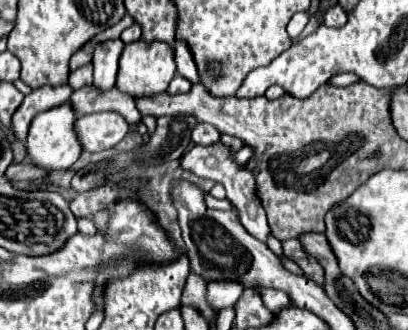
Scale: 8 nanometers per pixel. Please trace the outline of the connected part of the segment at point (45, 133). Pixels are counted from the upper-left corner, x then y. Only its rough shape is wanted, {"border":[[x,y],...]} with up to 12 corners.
{"border":[[69,104],[41,112],[29,126],[27,160],[67,170],[82,148]]}

